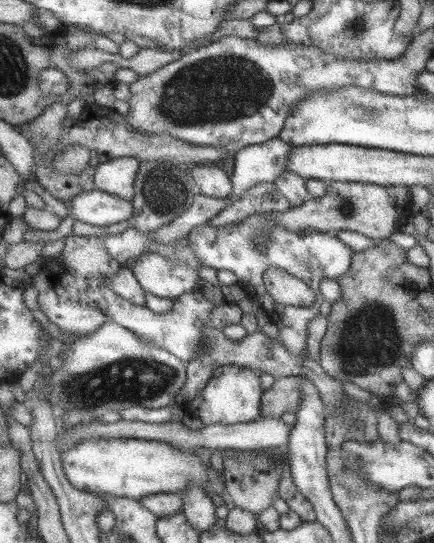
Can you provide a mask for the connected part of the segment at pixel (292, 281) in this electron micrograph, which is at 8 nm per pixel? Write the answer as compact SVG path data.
M270 267L266 271L265 280L270 294L283 305L310 307L318 298L306 282L282 267Z

